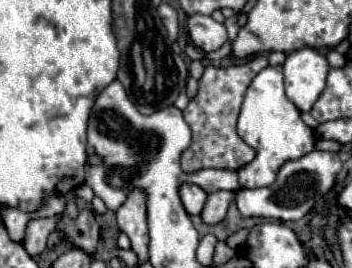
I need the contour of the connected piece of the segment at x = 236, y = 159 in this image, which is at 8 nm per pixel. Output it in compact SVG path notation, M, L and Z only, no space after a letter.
M257 56L245 64L239 66L227 66L227 68L213 68L207 66L201 80L199 80L199 92L189 102L189 106L183 110L183 116L193 132L191 146L181 154L181 168L183 172L191 174L193 170L201 168L227 168L237 170L245 164L249 164L255 158L253 148L249 148L235 130L239 108L243 102L243 94L249 88L251 80L267 66L265 56Z

